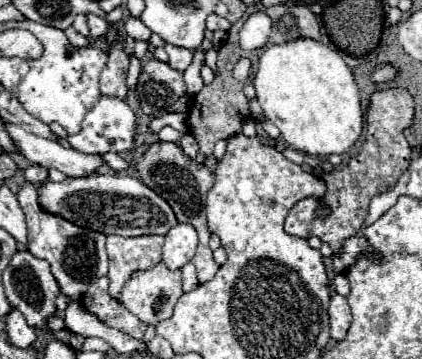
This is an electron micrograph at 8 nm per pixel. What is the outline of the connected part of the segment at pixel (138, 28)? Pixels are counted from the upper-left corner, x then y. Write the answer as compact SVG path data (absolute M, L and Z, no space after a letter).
M129 18L125 22L125 32L129 36L133 36L135 40L143 40L143 42L149 42L149 38L151 38L151 30L139 18Z

